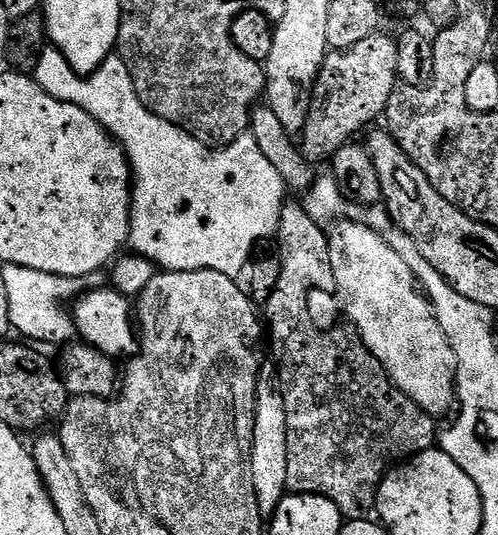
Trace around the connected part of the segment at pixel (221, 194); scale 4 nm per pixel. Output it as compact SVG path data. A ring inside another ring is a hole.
M49 44L46 45L43 56L39 56L39 64L35 71L35 81L41 85L43 92L47 92L67 104L75 104L79 108L83 108L83 112L87 112L105 131L112 134L121 143L121 147L125 149L125 154L129 157L129 165L131 167L131 205L133 207L131 220L129 221L128 245L131 247L134 255L141 255L162 271L214 270L215 272L223 272L228 278L236 279L238 277L237 273L241 270L241 265L245 261L247 261L246 263L250 261L249 253L252 252L253 245L256 242L263 241L264 238L272 239L276 235L277 225L281 219L281 209L285 207L287 201L287 187L283 176L275 170L271 160L267 160L267 156L263 156L263 152L259 150L259 144L253 139L252 133L246 132L242 134L230 146L224 148L205 146L199 140L191 137L186 130L181 130L175 124L155 116L146 108L143 100L139 100L139 96L135 92L135 84L131 80L131 72L127 72L127 64L119 56L111 56L95 73L86 76L84 74L76 74L71 68L71 64L67 64L65 57L57 51L56 46Z

